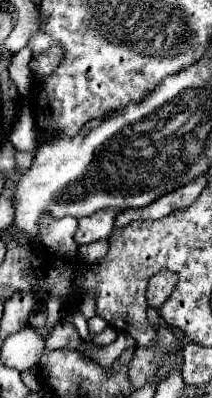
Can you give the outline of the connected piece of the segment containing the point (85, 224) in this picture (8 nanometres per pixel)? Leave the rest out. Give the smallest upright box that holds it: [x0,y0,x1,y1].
[75,208,123,244]

